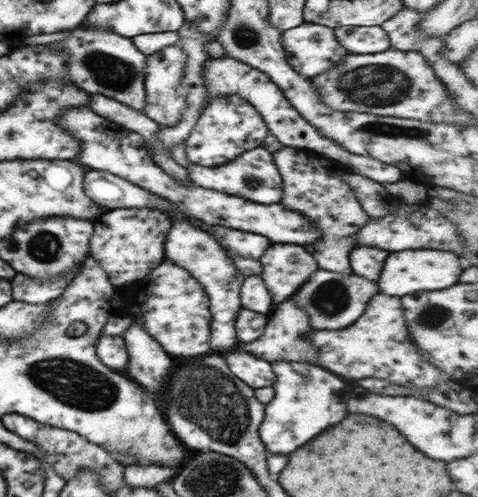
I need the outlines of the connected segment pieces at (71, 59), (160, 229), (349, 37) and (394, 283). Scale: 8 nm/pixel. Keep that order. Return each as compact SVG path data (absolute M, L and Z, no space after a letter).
M85 23L82 25L83 27L69 30L64 40L49 44L53 50L67 52L65 70L71 82L89 95L108 96L144 113L144 107L147 105L144 86L147 55L136 48L131 38L104 29L94 29Z
M110 209L107 212L94 220L95 233L89 240L89 256L100 263L113 286L123 289L150 275L165 260L164 243L174 222L155 209Z
M346 26L334 30L350 55L376 54L390 48L388 33L380 26Z
M406 250L396 252L386 258L384 270L380 274L380 290L390 296L406 296L422 290L442 290L448 286L454 286L458 282L458 276L462 274L462 266L458 256L444 250Z

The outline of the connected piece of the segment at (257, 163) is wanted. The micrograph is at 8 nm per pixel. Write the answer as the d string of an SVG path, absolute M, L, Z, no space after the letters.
M263 146L247 150L226 164L205 167L190 163L183 166L187 170L189 178L198 186L211 188L224 194L234 194L240 198L248 198L252 202L260 204L274 204L280 202L283 194L283 178L274 162L273 153Z

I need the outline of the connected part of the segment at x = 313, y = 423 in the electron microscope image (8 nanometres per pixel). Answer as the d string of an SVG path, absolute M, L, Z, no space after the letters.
M274 361L271 366L275 393L273 399L265 404L265 417L259 426L259 437L268 452L290 454L346 416L346 400L350 392L340 377L310 363Z

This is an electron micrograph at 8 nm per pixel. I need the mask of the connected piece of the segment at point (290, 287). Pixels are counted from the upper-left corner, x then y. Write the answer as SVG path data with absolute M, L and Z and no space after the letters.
M272 244L260 258L262 278L274 302L292 298L318 266L314 256L304 246Z

